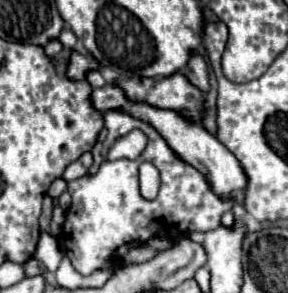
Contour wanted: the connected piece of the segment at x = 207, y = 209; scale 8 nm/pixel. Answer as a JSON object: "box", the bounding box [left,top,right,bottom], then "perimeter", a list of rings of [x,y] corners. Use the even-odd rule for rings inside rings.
{"box":[59,111,233,275],"perimeter":[[[107,111],[105,113],[107,139],[103,143],[101,155],[107,155],[109,147],[123,135],[133,129],[141,129],[147,137],[147,149],[135,161],[117,159],[103,161],[95,175],[83,175],[75,181],[67,183],[67,191],[71,193],[71,207],[65,213],[65,223],[59,235],[59,245],[63,253],[69,257],[71,265],[81,273],[89,275],[103,267],[103,263],[119,257],[121,247],[137,247],[145,243],[151,235],[163,235],[177,239],[183,233],[193,231],[211,231],[221,225],[221,215],[233,207],[233,201],[219,199],[209,187],[205,177],[191,167],[189,163],[175,157],[169,149],[167,141],[153,129],[149,123],[135,119],[127,113]],[[143,161],[153,163],[161,173],[161,187],[155,199],[143,199],[139,193],[139,175],[137,169]]]}

